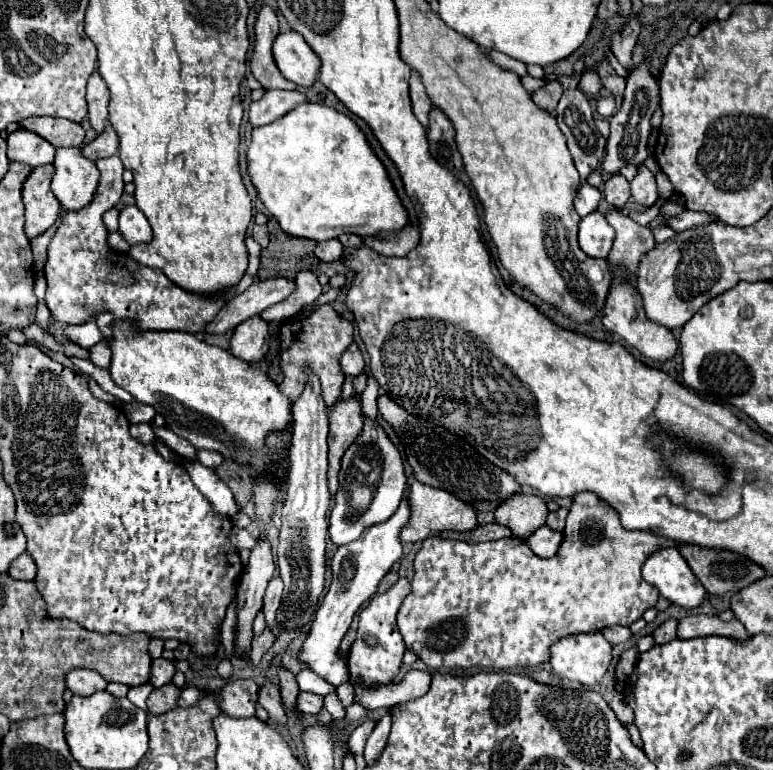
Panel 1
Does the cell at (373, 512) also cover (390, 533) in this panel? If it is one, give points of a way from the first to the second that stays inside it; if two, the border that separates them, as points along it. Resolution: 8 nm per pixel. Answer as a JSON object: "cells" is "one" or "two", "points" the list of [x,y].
{"cells":"two","points":[[337,547],[356,540],[371,525],[389,520],[398,509],[400,502],[406,497]]}

